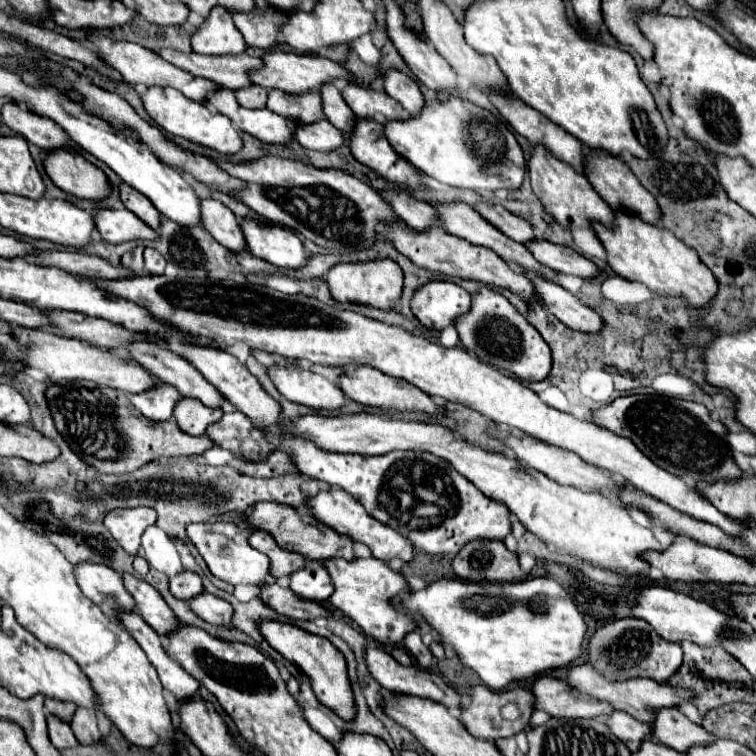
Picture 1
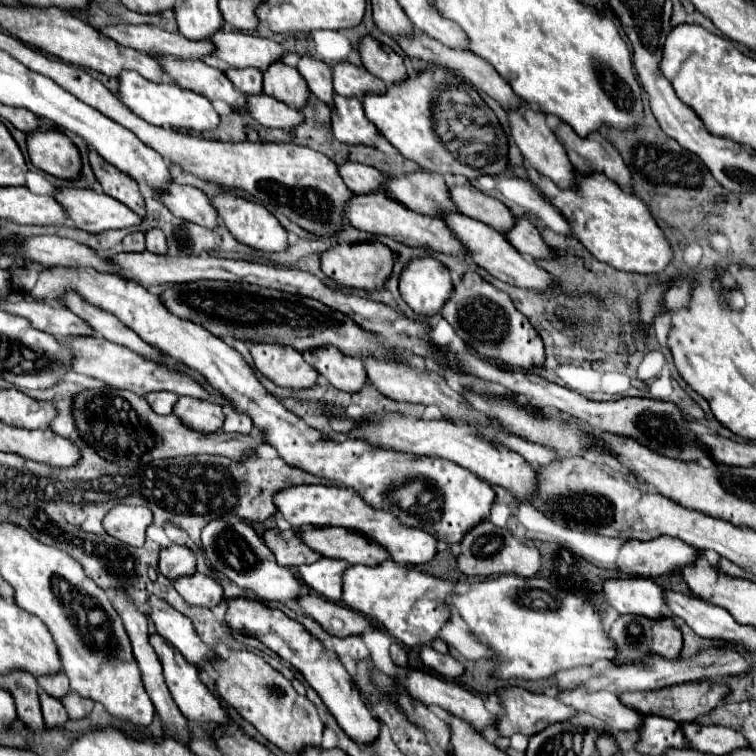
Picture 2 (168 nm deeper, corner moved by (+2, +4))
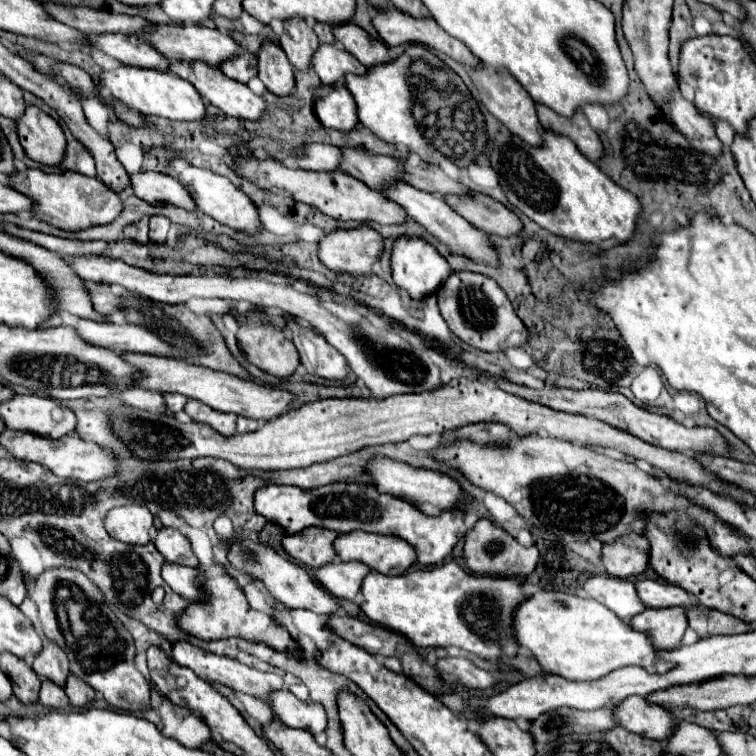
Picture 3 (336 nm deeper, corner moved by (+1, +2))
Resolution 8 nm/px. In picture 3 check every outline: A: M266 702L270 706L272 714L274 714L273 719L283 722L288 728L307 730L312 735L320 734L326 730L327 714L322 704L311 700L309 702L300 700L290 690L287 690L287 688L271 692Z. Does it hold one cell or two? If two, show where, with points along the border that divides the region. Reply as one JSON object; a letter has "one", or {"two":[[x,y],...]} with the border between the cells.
{"A":"one"}

